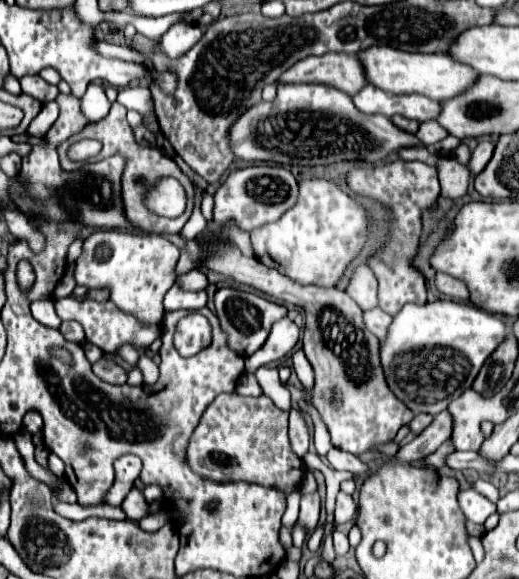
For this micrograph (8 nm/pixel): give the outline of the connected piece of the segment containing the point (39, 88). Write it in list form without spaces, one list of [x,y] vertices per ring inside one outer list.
[[[26,76],[26,78],[20,78],[20,86],[22,86],[22,92],[40,100],[40,102],[50,102],[54,100],[60,92],[56,86],[48,84],[46,80],[42,80],[40,76]]]

